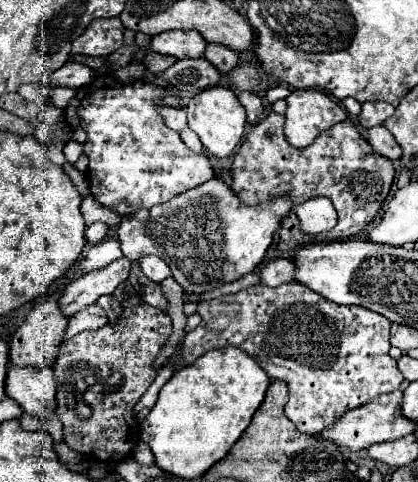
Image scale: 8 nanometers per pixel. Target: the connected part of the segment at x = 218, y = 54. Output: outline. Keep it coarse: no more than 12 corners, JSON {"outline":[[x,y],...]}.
{"outline":[[207,44],[205,58],[229,74],[239,56],[221,44]]}

